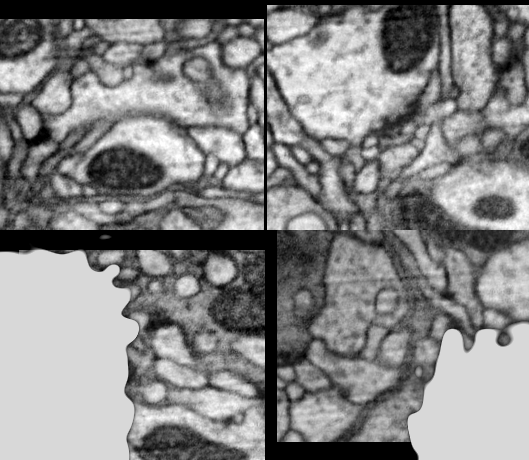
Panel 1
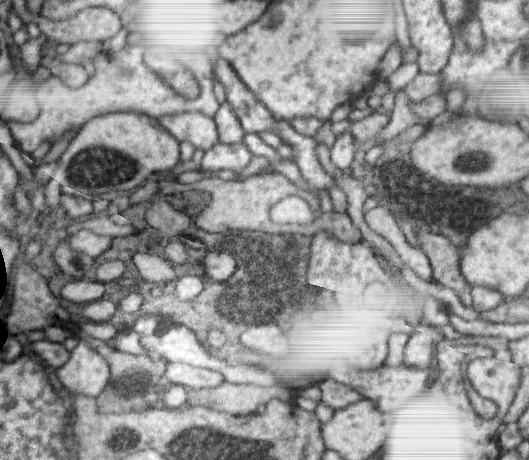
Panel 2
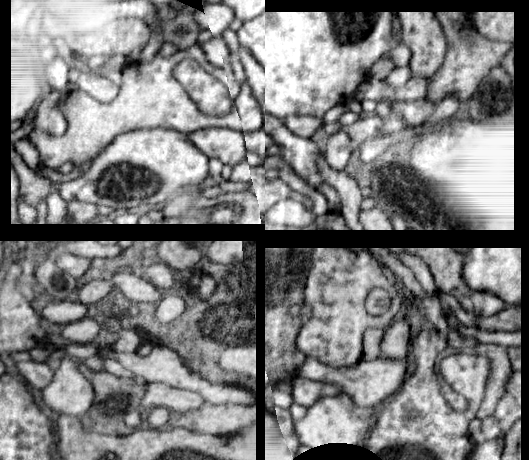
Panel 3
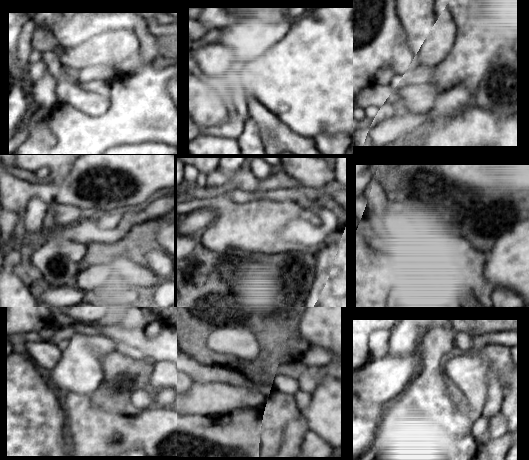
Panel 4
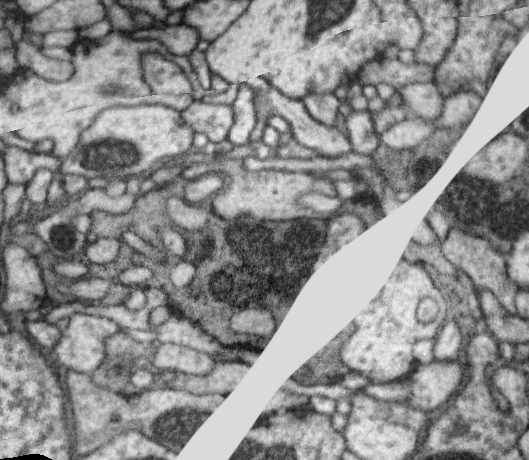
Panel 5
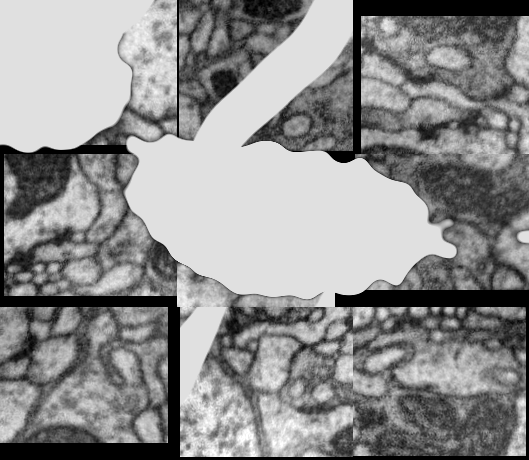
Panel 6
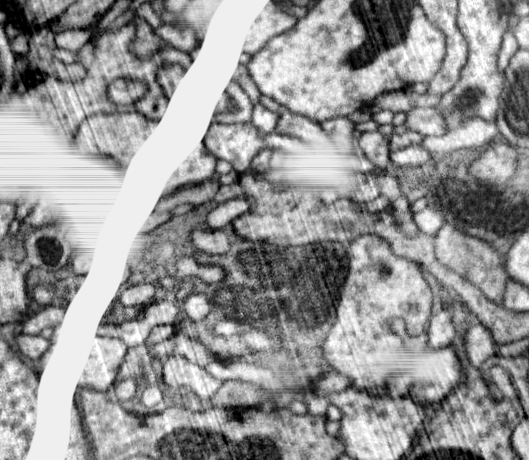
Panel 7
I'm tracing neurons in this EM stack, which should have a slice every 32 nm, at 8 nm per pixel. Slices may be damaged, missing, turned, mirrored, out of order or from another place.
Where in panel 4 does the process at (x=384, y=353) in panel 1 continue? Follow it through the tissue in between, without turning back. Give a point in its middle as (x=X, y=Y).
(x=402, y=340)

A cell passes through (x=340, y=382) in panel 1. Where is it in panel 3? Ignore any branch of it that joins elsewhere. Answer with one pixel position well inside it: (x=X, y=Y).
(x=368, y=383)

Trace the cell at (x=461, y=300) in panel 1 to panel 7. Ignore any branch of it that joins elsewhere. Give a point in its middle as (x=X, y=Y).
(x=478, y=262)

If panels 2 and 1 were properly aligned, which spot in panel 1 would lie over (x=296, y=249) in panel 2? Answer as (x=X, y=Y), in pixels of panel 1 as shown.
(x=317, y=243)

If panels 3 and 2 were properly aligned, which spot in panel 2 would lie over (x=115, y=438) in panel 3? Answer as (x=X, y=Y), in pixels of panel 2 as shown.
(x=133, y=418)

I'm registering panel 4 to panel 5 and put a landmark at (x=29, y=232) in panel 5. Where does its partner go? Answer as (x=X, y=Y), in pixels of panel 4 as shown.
(x=23, y=261)

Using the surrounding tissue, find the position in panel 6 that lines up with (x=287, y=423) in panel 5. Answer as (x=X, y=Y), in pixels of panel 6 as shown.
(x=458, y=137)

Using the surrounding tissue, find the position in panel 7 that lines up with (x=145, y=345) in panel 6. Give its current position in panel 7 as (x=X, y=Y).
(x=519, y=361)

